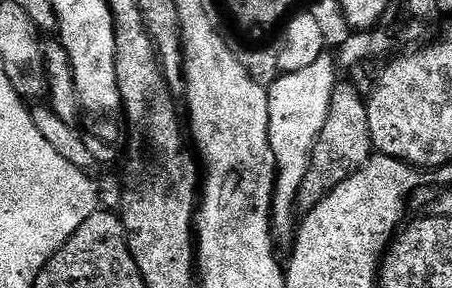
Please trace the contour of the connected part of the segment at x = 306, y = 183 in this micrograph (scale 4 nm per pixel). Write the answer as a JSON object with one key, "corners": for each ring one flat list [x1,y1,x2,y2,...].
{"corners":[[340,81,332,93,332,105,328,109,328,121,320,129,318,140,314,143,314,152,308,165,308,173,298,190,298,207,309,209,320,205,340,181,348,181,364,161,375,154,372,133,368,129,367,100,348,81]]}

